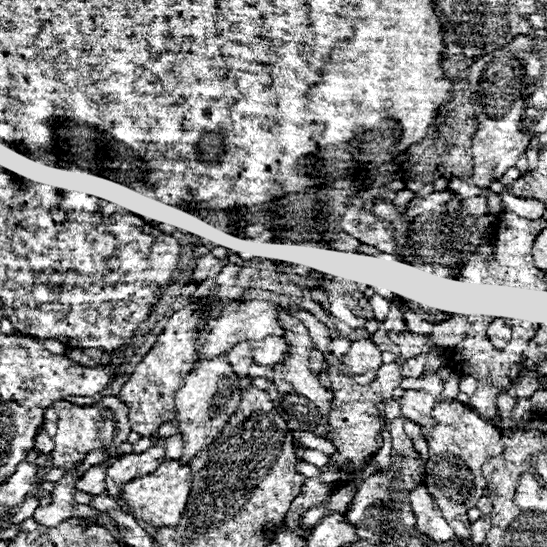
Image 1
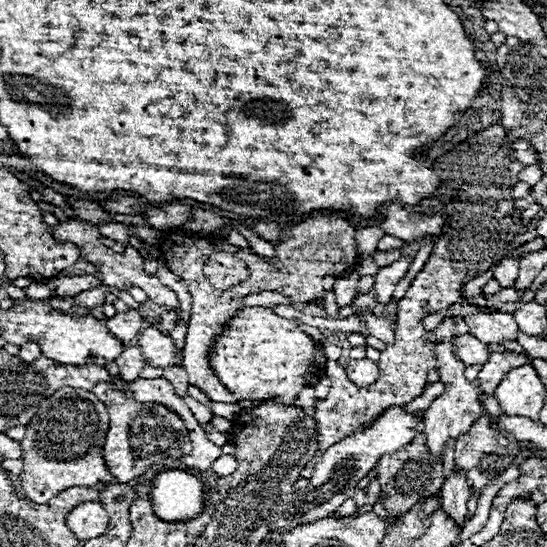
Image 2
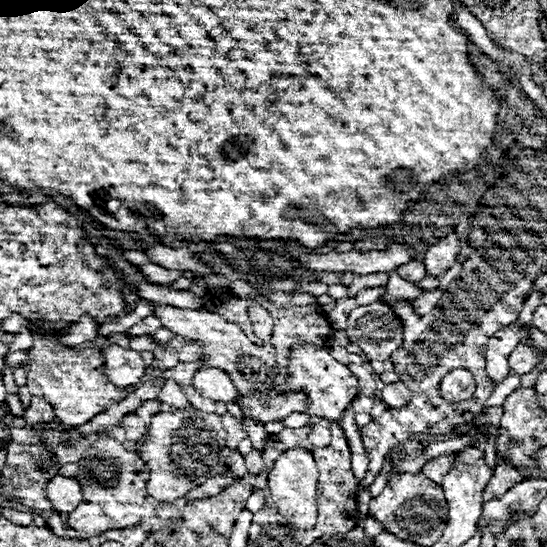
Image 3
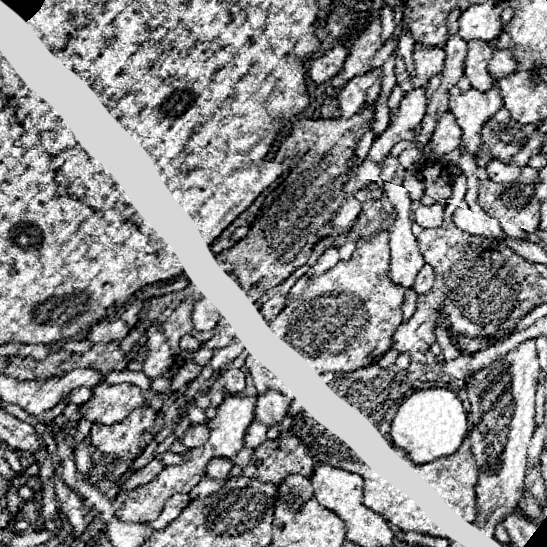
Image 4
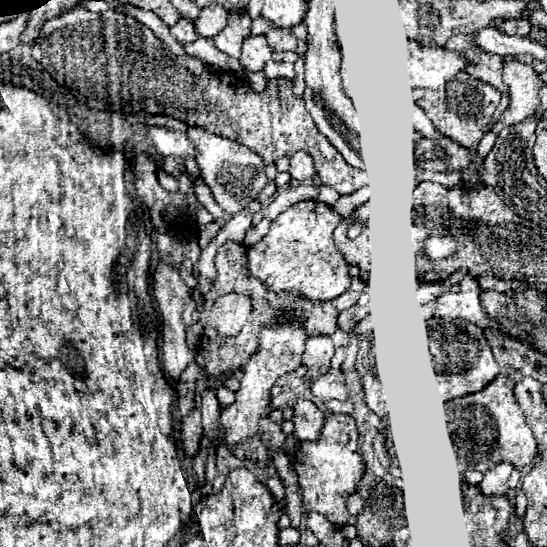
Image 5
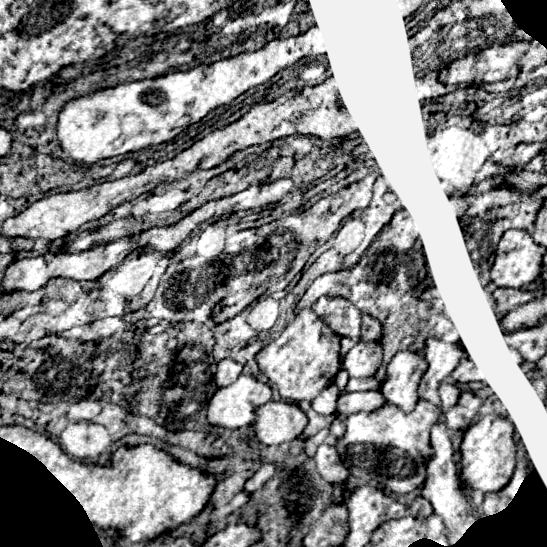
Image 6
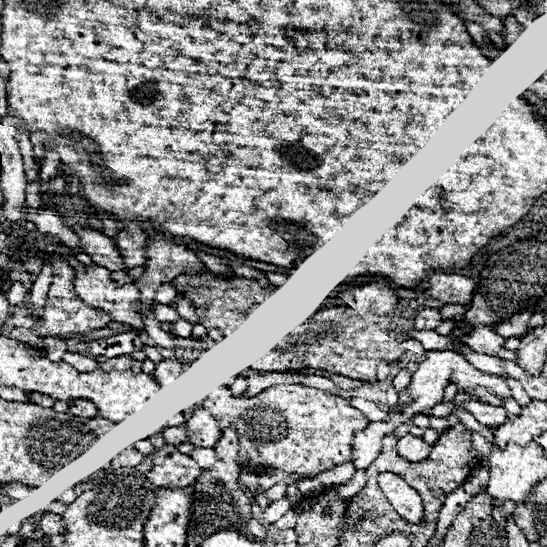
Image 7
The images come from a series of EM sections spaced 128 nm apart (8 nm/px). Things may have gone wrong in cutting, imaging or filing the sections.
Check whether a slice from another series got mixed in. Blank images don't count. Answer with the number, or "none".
6

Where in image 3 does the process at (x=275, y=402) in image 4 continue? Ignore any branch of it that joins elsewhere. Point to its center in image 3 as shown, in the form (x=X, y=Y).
(x=210, y=382)

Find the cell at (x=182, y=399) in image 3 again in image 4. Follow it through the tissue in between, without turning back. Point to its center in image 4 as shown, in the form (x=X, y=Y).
(x=258, y=434)

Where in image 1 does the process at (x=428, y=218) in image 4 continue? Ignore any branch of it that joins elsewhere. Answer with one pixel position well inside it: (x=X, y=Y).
(x=417, y=407)

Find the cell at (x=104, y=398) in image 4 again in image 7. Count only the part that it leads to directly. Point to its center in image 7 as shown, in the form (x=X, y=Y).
(x=96, y=287)

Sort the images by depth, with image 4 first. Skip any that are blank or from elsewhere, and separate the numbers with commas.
4, 7, 2, 5, 3, 1

